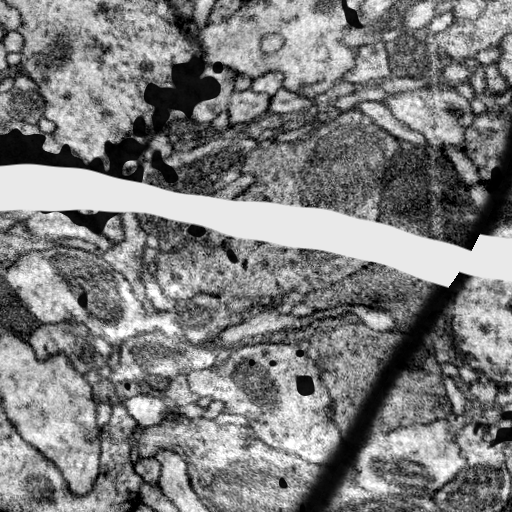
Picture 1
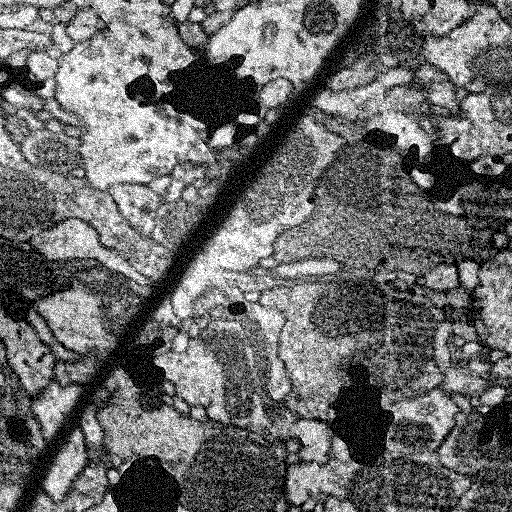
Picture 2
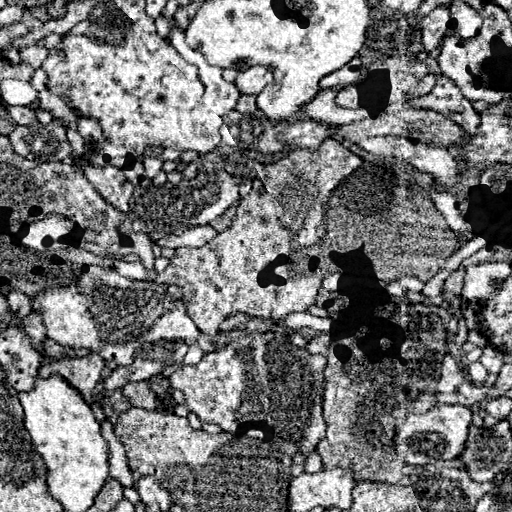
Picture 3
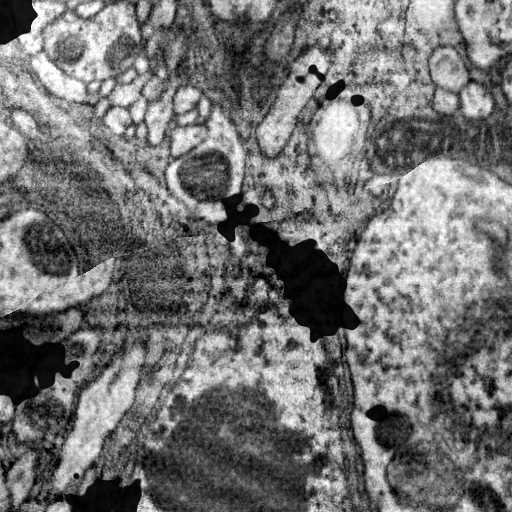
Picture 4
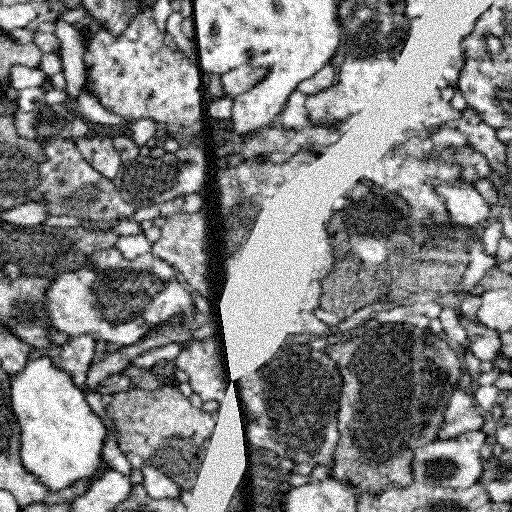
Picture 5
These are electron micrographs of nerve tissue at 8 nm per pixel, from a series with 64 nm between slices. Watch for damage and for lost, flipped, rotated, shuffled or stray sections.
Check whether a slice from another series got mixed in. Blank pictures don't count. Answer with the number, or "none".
4

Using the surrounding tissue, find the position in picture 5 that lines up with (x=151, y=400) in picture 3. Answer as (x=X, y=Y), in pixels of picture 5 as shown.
(x=155, y=378)

